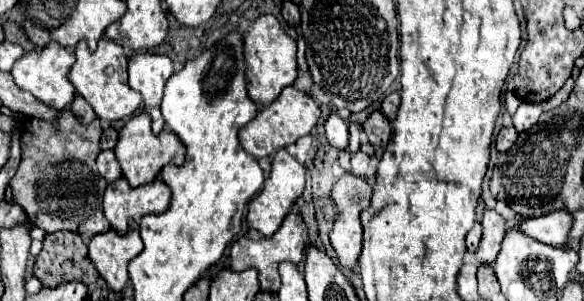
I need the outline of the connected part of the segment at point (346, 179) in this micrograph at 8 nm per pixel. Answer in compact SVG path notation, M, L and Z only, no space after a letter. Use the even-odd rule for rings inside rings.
M345 174L333 186L333 200L337 206L337 220L331 232L331 244L339 262L345 268L355 268L361 254L361 220L359 214L369 206L371 186L355 174Z

